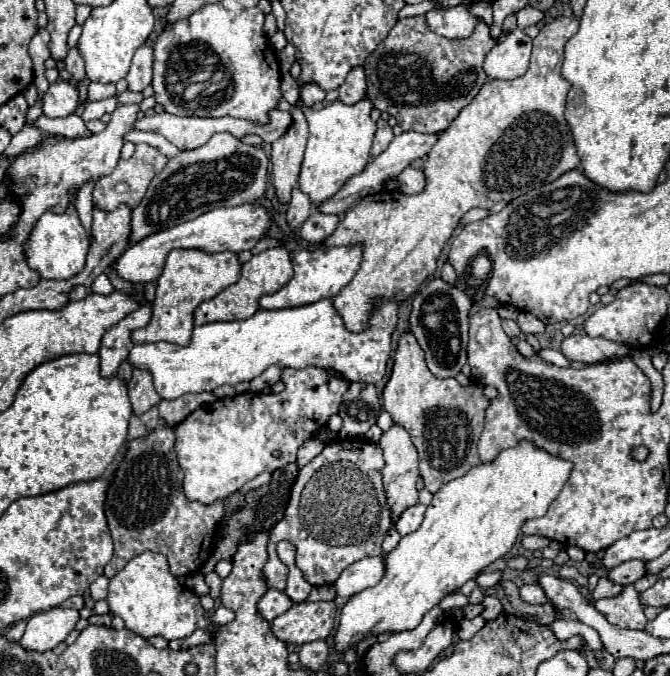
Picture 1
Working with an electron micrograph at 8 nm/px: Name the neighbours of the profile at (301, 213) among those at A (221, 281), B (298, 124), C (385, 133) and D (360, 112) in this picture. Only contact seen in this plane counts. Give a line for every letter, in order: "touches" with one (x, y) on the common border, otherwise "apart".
A: apart
B: touches (291, 193)
C: apart
D: touches (307, 194)

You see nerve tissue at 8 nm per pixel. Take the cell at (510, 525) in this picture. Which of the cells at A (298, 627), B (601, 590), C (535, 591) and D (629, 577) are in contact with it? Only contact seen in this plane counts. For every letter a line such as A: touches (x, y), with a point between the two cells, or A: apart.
A: touches (336, 624)
B: apart
C: apart
D: apart

